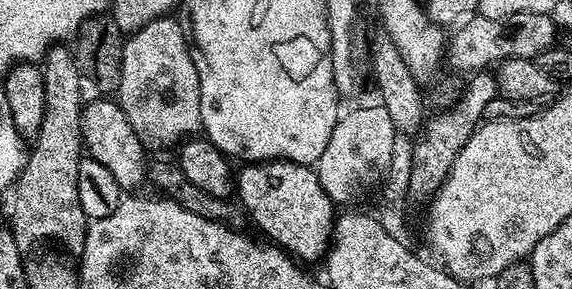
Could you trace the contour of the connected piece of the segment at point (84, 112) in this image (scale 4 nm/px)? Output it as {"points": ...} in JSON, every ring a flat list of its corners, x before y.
{"points":[[96,97,93,103,85,102,80,112,80,138,85,152,98,161,98,165,106,165,110,173,114,176,114,181,118,181,121,192,132,193,135,187,145,186,146,183,146,162,144,154,146,148,134,133,130,121,126,121,126,113,120,108,119,102,110,100,108,97]]}

